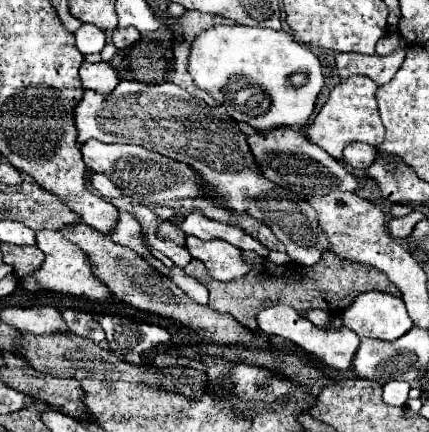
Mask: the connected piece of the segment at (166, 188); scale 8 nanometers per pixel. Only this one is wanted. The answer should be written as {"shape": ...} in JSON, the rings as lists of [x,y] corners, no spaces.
{"shape":[[[86,141],[82,145],[82,157],[84,157],[84,163],[92,171],[104,173],[122,191],[122,195],[136,199],[144,205],[166,203],[166,201],[176,201],[176,199],[212,201],[212,195],[204,193],[208,191],[206,183],[200,179],[200,175],[190,165],[168,159],[140,145],[106,145],[100,141]]]}

